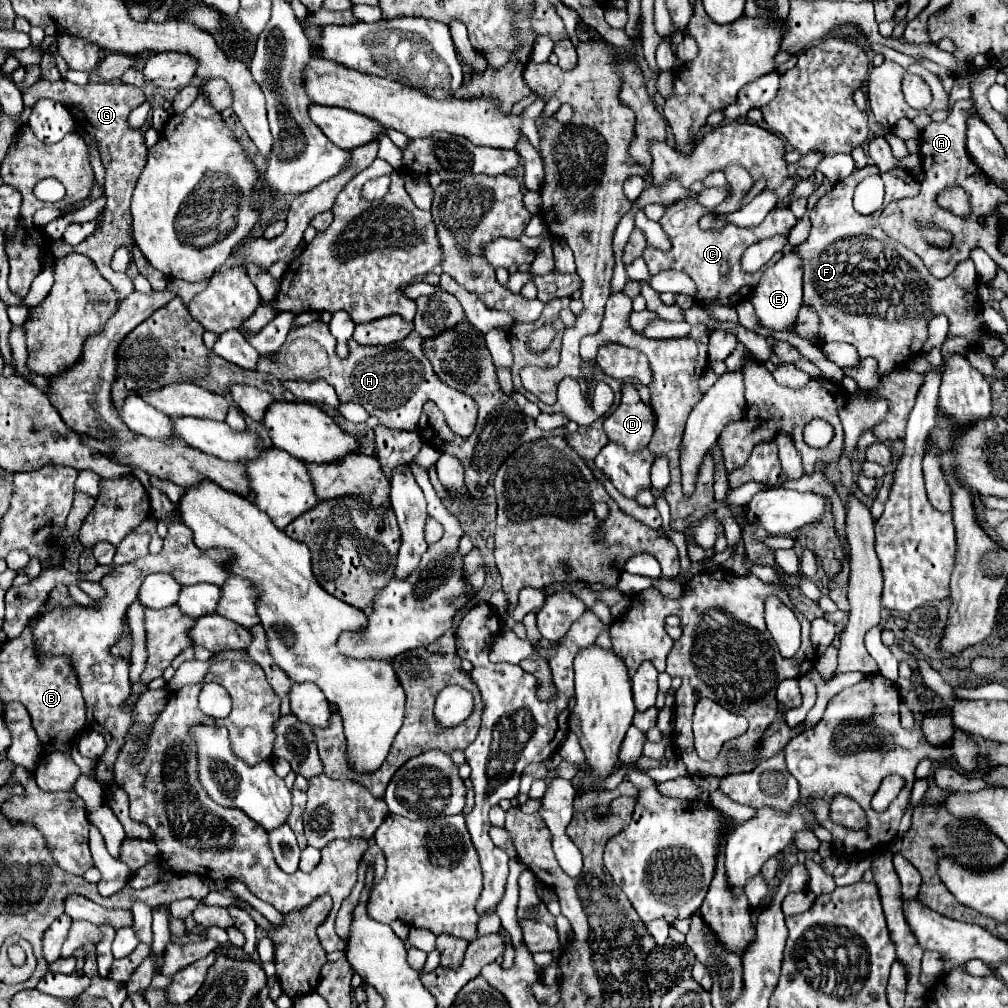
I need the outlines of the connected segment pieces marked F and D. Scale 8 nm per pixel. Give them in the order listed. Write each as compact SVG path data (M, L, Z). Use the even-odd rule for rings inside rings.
M865 166L853 170L847 178L839 180L829 192L825 192L811 212L811 234L805 242L795 244L795 252L803 262L803 302L819 314L819 338L823 342L847 342L859 350L859 358L873 356L879 362L879 374L887 374L895 368L905 366L905 362L921 352L921 346L927 338L927 324L933 316L945 314L949 318L949 336L965 336L971 340L971 346L977 348L977 338L985 332L981 304L977 296L977 272L971 260L957 264L953 274L947 278L935 278L923 266L919 256L891 240L879 226L879 212L863 216L853 208L853 190L867 178L879 174L875 166Z
M627 382L619 406L603 420L603 428L609 442L617 442L629 452L639 452L653 436L655 414L651 406L639 398L635 386Z

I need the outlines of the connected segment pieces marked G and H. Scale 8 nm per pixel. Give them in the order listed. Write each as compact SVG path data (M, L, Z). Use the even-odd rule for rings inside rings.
M39 80L31 88L23 90L23 102L25 102L25 106L31 108L39 98L57 100L63 106L69 108L73 118L77 116L79 126L83 124L83 128L89 130L97 138L101 158L103 158L103 164L105 164L105 170L107 170L107 176L105 176L107 206L105 206L105 218L103 218L101 230L95 232L93 236L89 236L79 246L69 246L63 240L55 240L51 244L51 252L55 256L65 256L69 252L81 252L81 254L89 256L95 262L100 274L115 288L117 296L125 298L133 290L133 282L126 273L113 272L111 259L113 258L113 252L119 246L131 246L133 244L129 204L131 204L135 184L137 184L137 180L139 180L139 176L145 168L145 162L147 162L147 148L145 148L143 134L139 130L129 130L127 128L127 114L133 108L137 108L145 102L145 94L143 94L141 88L135 88L135 86L123 84L123 82L115 82L115 84L89 82L85 86L79 86L79 84L73 84L73 82L67 82L67 80L59 80L59 82Z
M317 320L307 326L293 326L281 352L273 356L261 356L257 370L269 372L279 380L311 382L323 378L335 386L335 392L343 404L361 404L369 416L375 416L383 426L393 430L417 430L417 420L421 416L423 404L427 400L433 400L443 410L445 420L449 420L449 428L455 434L469 436L473 432L477 420L477 404L471 400L471 396L449 388L435 376L431 362L423 354L423 338L417 332L411 332L407 338L389 346L361 346L355 340L349 340L347 344L349 356L339 358L335 354L337 340L331 336L327 324Z

